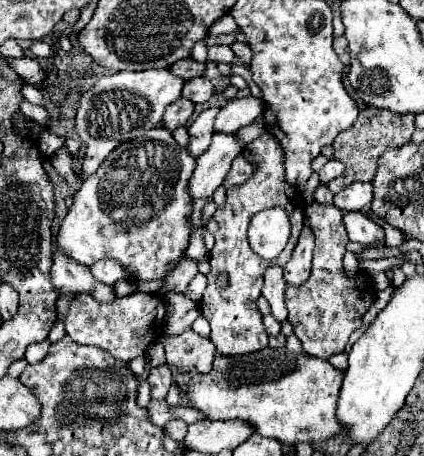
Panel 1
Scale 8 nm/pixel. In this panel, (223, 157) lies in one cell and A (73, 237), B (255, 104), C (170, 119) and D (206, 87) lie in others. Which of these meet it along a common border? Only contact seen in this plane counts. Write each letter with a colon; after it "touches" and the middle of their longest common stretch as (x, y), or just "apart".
A: touches (191, 198)
B: touches (223, 133)
C: apart
D: apart

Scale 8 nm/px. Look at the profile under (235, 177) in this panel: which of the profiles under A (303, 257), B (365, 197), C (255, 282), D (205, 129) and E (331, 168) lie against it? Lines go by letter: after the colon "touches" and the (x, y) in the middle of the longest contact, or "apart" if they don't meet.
A: apart
B: apart
C: touches (250, 176)
D: apart
E: apart

